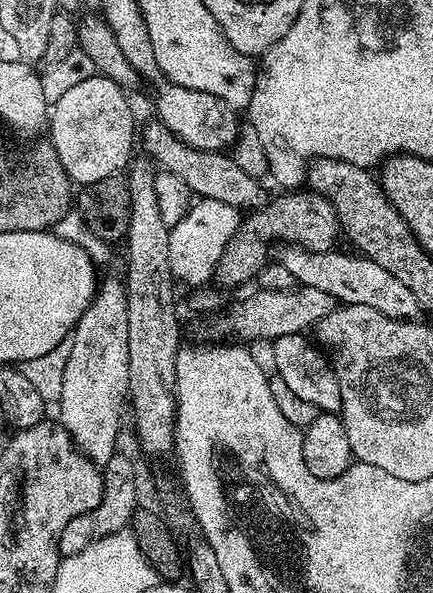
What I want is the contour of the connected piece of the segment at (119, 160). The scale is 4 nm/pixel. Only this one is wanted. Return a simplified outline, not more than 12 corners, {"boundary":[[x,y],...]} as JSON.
{"boundary":[[99,74],[51,105],[50,143],[77,185],[123,173],[138,124]]}

